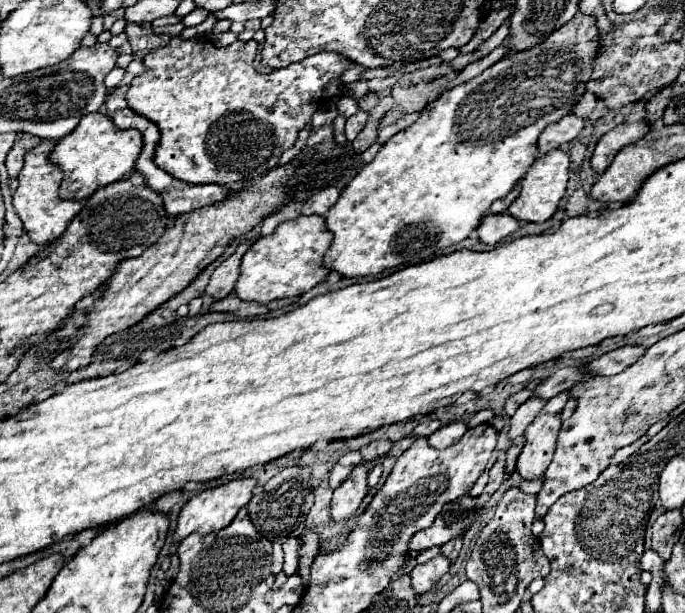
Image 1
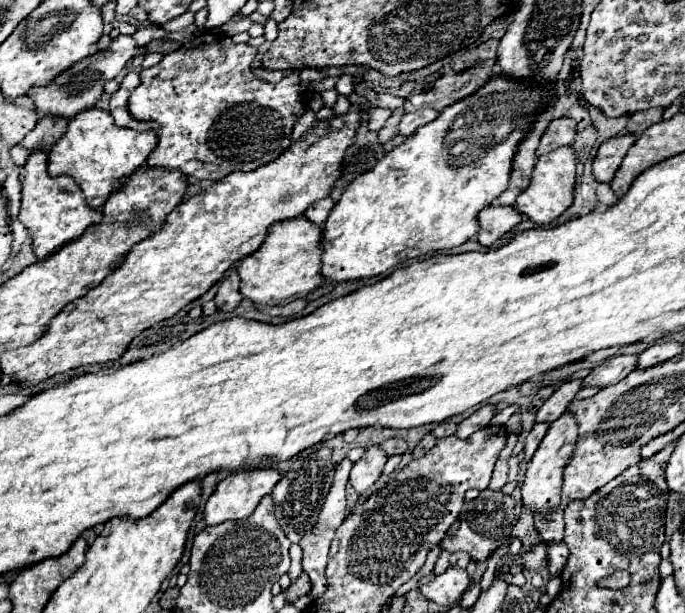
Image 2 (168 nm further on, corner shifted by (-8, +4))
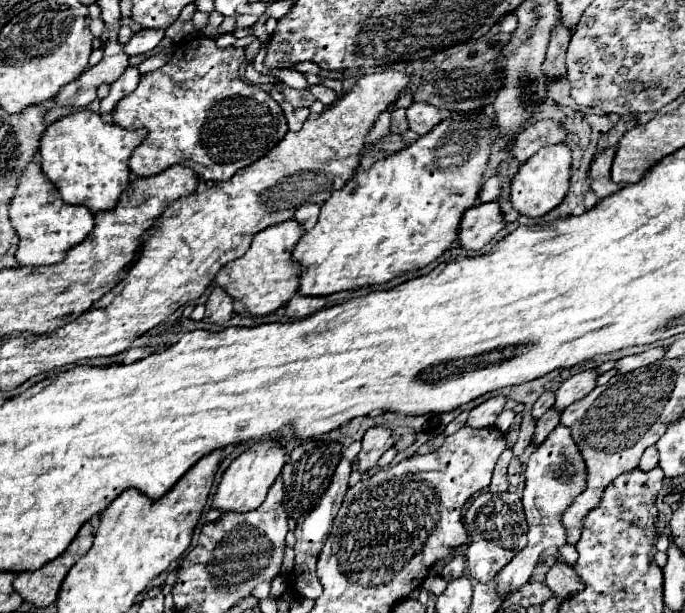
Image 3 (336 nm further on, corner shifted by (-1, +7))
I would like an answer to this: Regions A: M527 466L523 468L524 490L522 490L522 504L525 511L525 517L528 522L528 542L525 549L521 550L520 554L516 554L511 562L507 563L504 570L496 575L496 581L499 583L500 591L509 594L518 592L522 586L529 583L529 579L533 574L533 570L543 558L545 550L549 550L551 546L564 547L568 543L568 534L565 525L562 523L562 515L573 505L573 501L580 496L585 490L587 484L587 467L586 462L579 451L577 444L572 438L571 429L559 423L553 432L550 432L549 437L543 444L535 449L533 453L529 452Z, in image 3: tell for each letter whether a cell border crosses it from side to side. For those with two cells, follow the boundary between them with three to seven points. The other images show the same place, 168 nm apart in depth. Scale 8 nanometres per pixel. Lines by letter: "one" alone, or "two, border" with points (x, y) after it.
A: one

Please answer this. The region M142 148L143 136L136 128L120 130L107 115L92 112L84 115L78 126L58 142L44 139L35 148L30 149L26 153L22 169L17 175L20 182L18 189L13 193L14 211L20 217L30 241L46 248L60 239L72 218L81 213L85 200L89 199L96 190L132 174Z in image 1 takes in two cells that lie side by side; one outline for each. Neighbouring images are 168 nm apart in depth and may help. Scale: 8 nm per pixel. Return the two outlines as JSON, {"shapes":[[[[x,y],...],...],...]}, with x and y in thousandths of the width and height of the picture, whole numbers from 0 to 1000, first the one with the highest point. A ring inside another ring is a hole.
{"shapes":[[[[145,183],[123,188],[104,217],[80,232],[73,250],[74,266],[92,282],[86,321],[123,331],[146,305],[193,284],[207,241],[209,222],[199,209],[175,212],[161,191]]],[[[64,227],[57,237],[44,243],[35,256],[35,268],[25,285],[26,308],[19,315],[19,338],[34,364],[36,380],[51,400],[67,405],[82,395],[96,378],[107,354],[117,349],[123,331],[108,326],[89,326],[86,321],[92,282],[73,263],[73,250],[80,240],[80,230]]]]}

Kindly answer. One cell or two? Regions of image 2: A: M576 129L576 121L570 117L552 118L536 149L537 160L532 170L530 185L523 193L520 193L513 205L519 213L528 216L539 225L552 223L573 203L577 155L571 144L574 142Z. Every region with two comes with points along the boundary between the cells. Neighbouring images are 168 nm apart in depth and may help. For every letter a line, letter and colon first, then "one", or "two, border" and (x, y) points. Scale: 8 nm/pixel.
A: two, border (570, 146), (558, 146), (551, 151), (537, 156)

